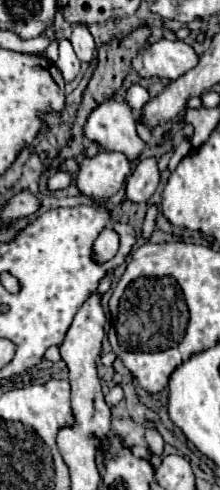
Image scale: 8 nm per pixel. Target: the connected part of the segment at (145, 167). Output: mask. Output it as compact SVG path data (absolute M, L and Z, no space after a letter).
M142 159L126 179L126 199L132 203L144 203L152 197L160 181L158 159Z

